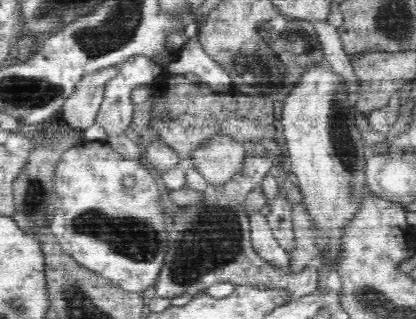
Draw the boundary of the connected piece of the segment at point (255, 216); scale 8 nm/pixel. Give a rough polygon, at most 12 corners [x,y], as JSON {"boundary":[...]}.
{"boundary":[[251,212],[251,245],[277,268],[290,252],[275,239],[267,216]]}

